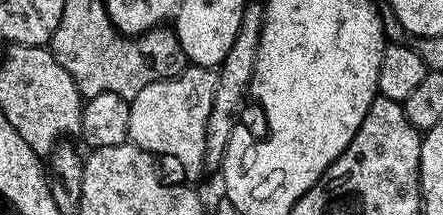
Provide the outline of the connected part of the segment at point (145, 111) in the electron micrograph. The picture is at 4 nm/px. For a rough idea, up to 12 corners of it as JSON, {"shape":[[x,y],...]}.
{"shape":[[194,64],[129,101],[129,141],[205,169],[216,72]]}

